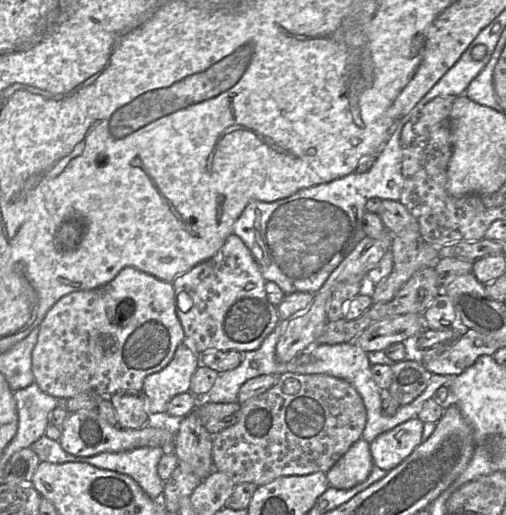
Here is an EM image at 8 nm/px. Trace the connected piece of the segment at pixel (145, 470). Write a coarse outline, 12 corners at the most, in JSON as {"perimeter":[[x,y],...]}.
{"perimeter":[[163,447],[82,457],[78,462],[128,475],[150,498],[164,482]]}

